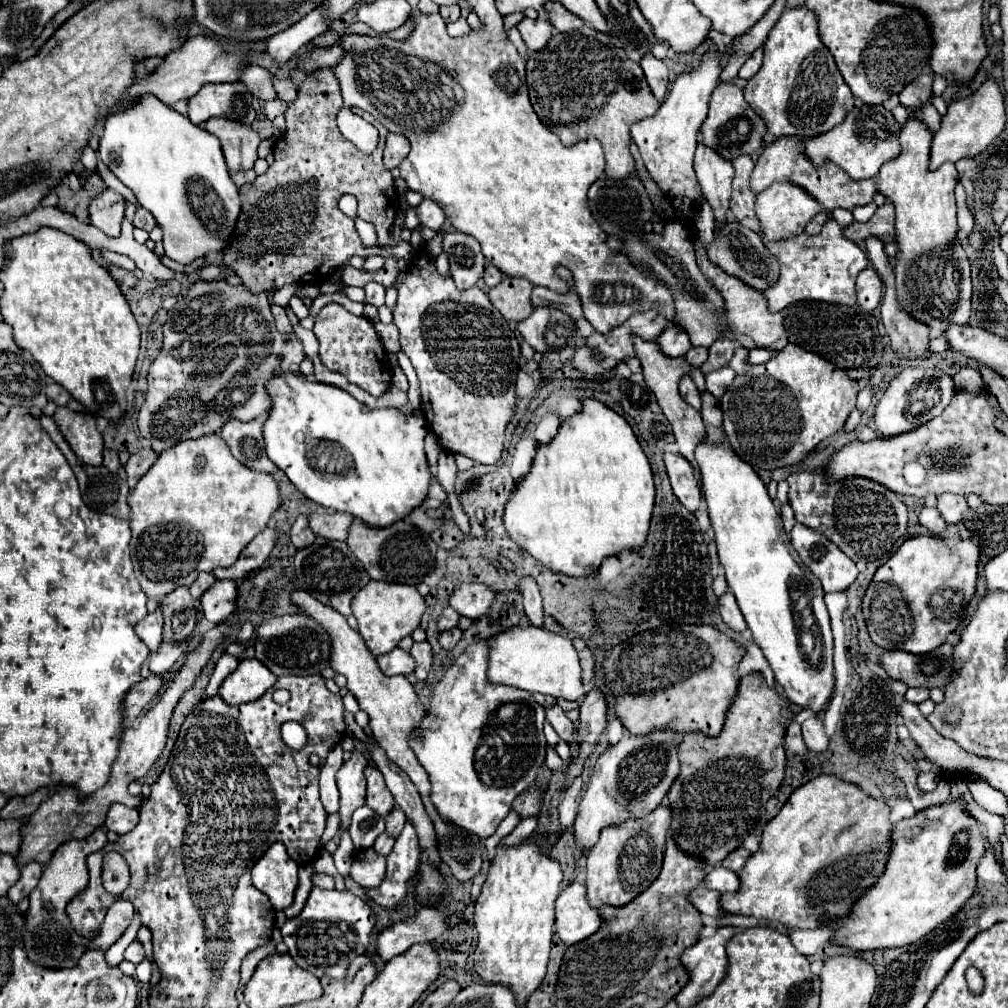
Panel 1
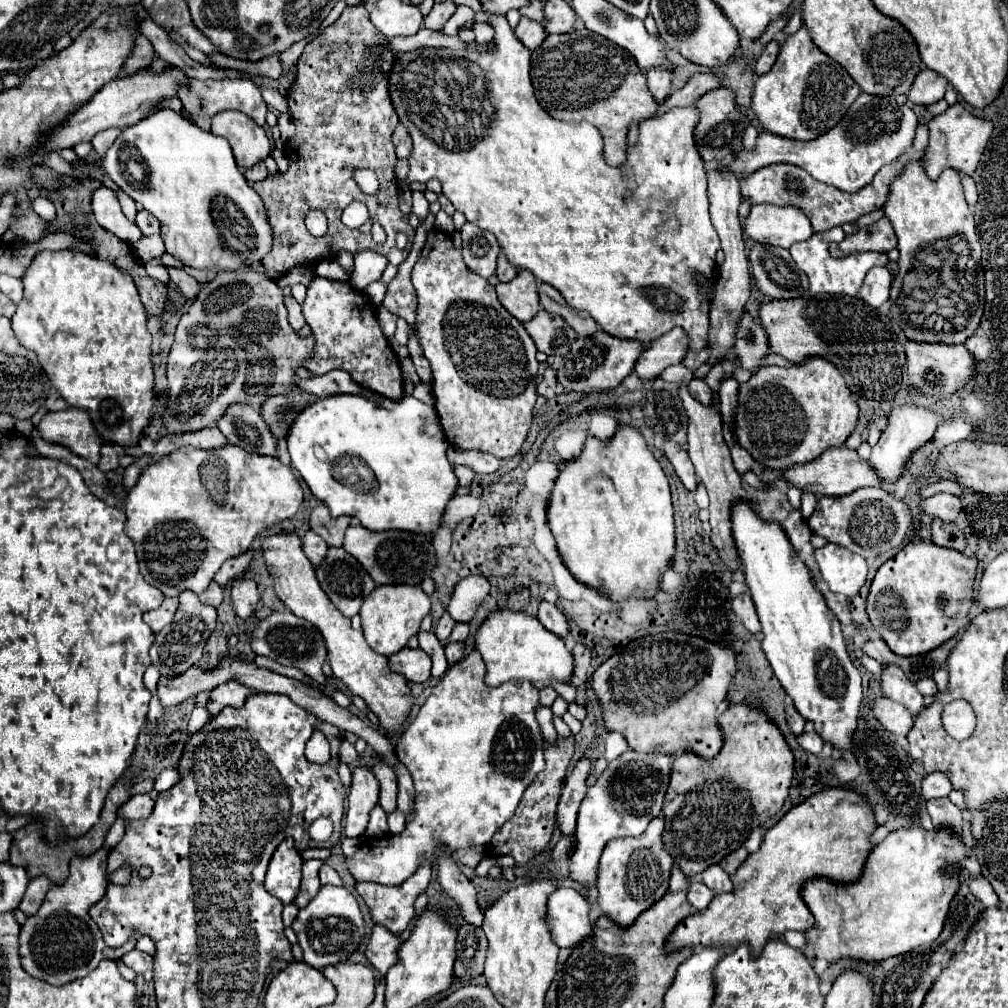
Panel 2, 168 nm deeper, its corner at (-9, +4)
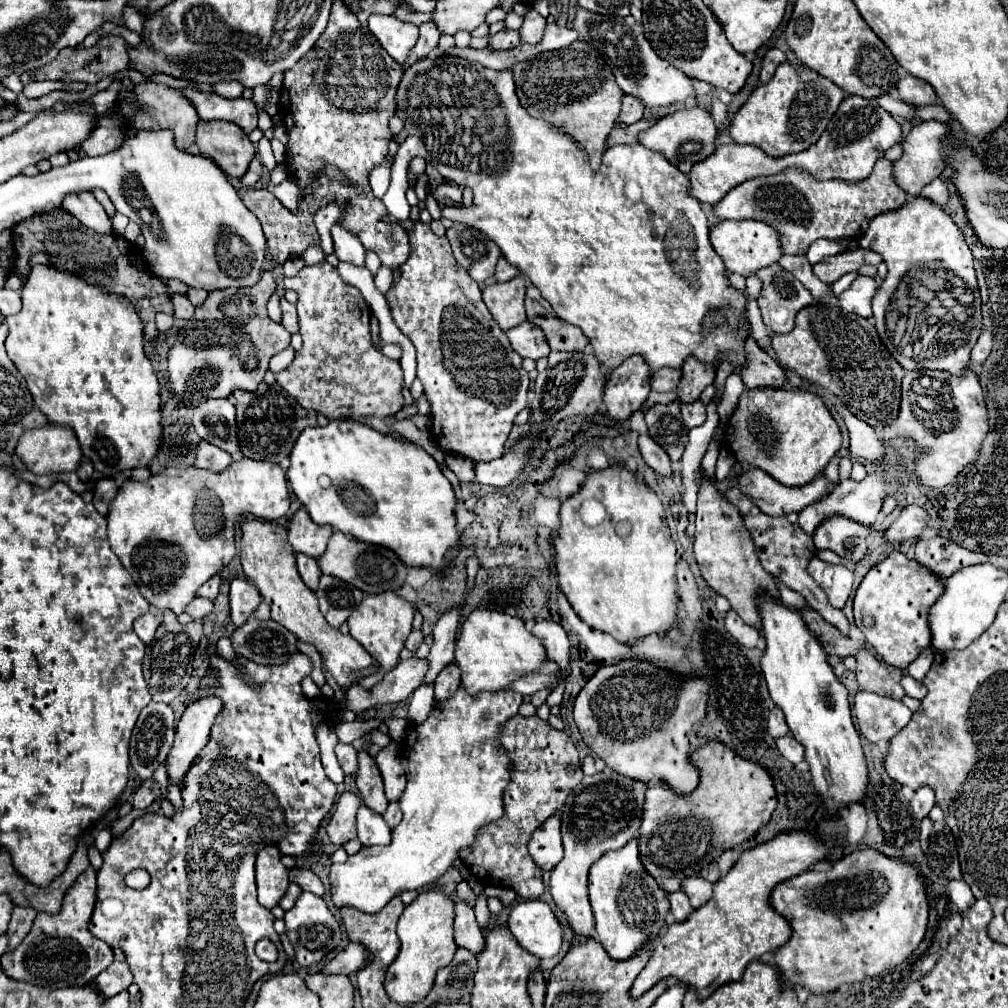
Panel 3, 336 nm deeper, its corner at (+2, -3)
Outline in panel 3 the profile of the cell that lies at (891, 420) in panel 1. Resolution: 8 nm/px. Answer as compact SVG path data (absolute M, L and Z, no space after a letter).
M875 464L871 468L871 472L865 476L865 480L861 482L855 482L855 480L847 480L847 482L841 482L833 494L829 494L827 498L807 506L805 510L799 512L799 526L807 532L807 534L813 534L815 528L831 514L843 514L847 518L853 518L861 524L873 524L877 514L881 512L881 506L883 506L883 500L885 500L885 492L887 492L887 486L889 486L889 464Z

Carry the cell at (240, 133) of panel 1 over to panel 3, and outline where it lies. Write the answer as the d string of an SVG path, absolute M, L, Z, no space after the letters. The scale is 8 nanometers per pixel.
M201 120L197 124L195 144L199 152L213 158L229 178L241 178L255 156L247 134L237 124L225 120Z

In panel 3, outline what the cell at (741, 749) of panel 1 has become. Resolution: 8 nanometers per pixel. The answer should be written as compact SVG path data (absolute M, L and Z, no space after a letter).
M709 740L705 746L693 752L693 764L699 768L701 780L693 794L673 794L665 782L651 786L645 794L645 810L639 828L639 852L645 870L657 880L657 884L665 892L679 890L681 882L687 876L695 876L701 872L711 860L719 858L727 848L739 846L753 832L765 826L777 806L777 792L771 780L769 770L763 770L761 762L751 762L749 758L741 758L733 754L733 750L725 748L723 742Z

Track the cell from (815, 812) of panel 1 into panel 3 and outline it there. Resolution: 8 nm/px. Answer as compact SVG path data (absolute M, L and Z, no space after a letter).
M785 830L769 842L745 850L737 864L713 884L711 906L703 904L693 910L685 922L671 924L667 932L657 938L649 962L633 982L633 998L669 976L695 986L699 998L707 998L721 984L737 982L751 960L759 960L765 952L775 952L791 938L789 922L781 918L769 902L773 888L783 880L811 870L811 866L829 852L831 848L809 830Z

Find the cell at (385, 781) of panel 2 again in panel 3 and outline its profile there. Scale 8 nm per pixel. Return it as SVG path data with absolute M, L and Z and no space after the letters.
M359 750L357 758L359 758L359 770L355 782L361 792L361 798L367 808L371 808L377 814L383 814L387 808L387 798L383 794L383 780L379 768L365 750Z

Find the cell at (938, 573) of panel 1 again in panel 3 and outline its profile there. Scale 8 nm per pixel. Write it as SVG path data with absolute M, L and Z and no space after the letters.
M895 550L887 560L871 568L863 578L863 582L859 584L853 600L855 626L863 632L865 640L889 666L905 670L929 646L929 606L933 606L933 602L941 598L941 590L943 590L941 576L933 576L933 570L925 570L921 564L907 558L903 552Z

